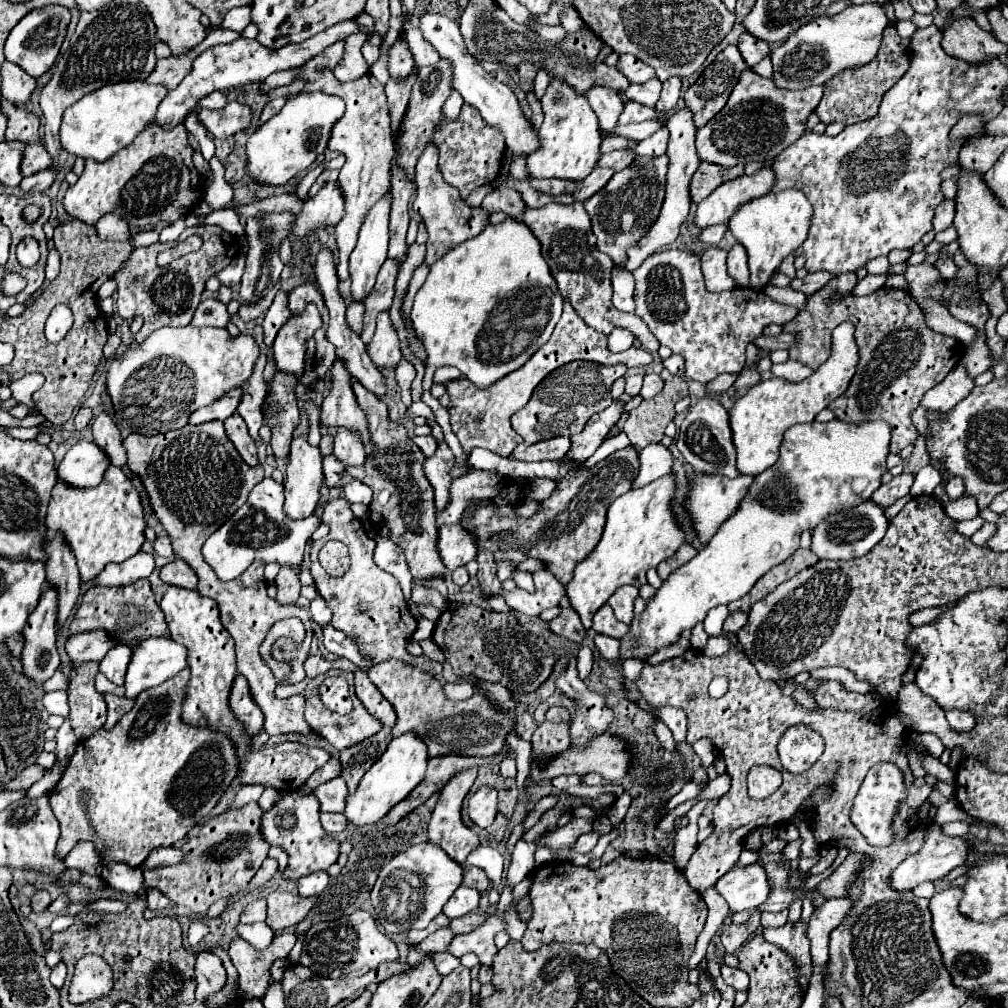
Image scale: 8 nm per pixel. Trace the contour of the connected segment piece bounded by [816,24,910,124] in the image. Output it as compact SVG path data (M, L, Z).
M888 24L884 30L878 56L870 64L856 70L844 70L842 74L838 74L834 80L830 80L824 86L824 96L816 108L820 122L858 124L868 118L874 118L878 114L882 96L886 94L890 86L894 86L894 82L898 82L898 78L902 78L902 74L906 74L908 66L910 66L910 40L898 36L894 24Z

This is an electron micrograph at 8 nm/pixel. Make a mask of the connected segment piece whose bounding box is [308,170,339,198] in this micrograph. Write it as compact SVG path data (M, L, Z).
M324 170L320 176L318 176L318 180L314 182L314 186L310 188L310 194L308 194L308 198L314 198L316 194L318 194L318 190L326 184L326 182L336 182L338 180L338 170Z

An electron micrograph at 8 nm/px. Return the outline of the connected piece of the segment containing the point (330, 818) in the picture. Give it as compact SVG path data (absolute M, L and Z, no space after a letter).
M322 812L320 814L320 820L322 820L322 826L324 826L324 830L328 834L340 834L348 826L344 814L326 814L326 812Z

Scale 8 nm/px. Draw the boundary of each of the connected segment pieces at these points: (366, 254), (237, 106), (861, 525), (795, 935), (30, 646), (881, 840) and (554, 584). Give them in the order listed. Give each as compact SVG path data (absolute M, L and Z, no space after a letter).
M384 196L366 216L358 244L349 257L349 274L352 280L352 300L364 302L372 292L378 270L387 259L388 214L390 202Z
M230 102L228 106L224 106L222 110L206 110L200 108L196 112L198 122L214 136L214 138L230 138L236 132L248 128L250 120L252 120L252 112L248 106L240 104L240 102Z
M862 502L860 506L844 510L844 512L836 514L836 516L828 518L820 526L816 526L812 530L812 546L810 546L810 550L818 558L826 558L826 560L860 558L860 556L868 554L884 538L886 528L888 528L888 520L884 516L884 510L880 506L876 506L874 502Z
M786 924L782 928L764 928L762 936L778 946L780 950L786 950L790 958L794 958L798 966L798 986L802 986L802 992L808 988L808 978L812 974L812 962L810 962L810 940L806 938L808 926L798 924Z
M48 586L36 610L30 614L26 630L22 630L22 674L32 682L46 682L60 664L56 650L56 604L56 590Z
M884 762L878 766L872 766L872 770L866 774L852 810L850 810L850 822L864 834L864 838L868 840L868 844L884 848L890 846L894 842L894 830L892 830L892 822L894 816L900 808L900 804L906 800L906 788L904 788L904 774L898 766L894 766L892 762Z
M534 570L532 578L534 578L534 592L514 588L514 590L502 594L506 604L514 612L528 614L528 616L538 616L542 610L558 606L558 602L564 598L566 588L554 578L552 572Z

